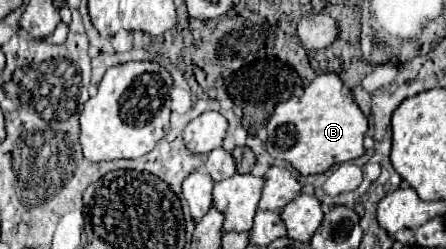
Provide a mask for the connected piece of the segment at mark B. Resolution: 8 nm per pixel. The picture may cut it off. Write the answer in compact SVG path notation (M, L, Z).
M337 74L317 76L299 98L289 98L277 104L267 122L265 150L275 158L291 164L301 176L323 174L335 164L357 160L365 154L363 136L367 118L361 114L351 94L343 94L343 84Z

